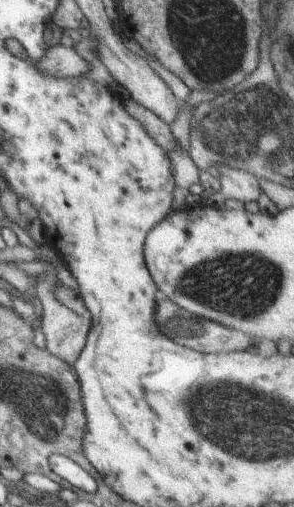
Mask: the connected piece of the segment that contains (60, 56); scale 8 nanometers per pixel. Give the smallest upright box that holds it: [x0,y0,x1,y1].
[35,44,88,78]

